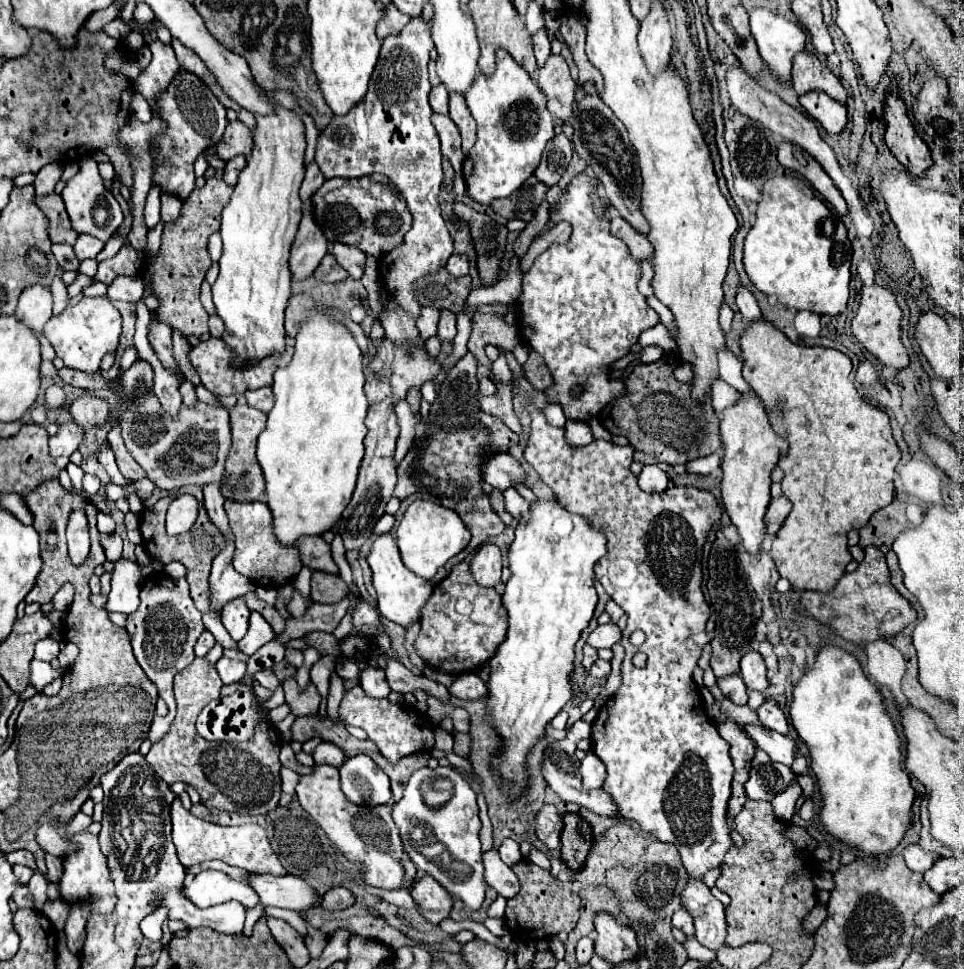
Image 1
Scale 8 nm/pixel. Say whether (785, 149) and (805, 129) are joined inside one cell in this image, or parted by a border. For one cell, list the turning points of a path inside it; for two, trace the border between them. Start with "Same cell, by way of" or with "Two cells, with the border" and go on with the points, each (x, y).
Two cells, with the border (780, 139), (794, 143), (794, 145), (801, 147), (812, 155), (822, 166), (822, 169), (830, 176), (830, 179), (832, 179), (846, 202)

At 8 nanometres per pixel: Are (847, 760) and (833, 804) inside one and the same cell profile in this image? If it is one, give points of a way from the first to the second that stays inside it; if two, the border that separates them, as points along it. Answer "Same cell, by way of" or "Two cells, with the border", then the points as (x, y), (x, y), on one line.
Same cell, by way of (845, 782)

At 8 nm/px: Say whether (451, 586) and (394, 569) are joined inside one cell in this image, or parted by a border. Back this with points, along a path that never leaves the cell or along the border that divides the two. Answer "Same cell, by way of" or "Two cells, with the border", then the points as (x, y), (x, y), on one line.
Two cells, with the border (420, 625), (425, 604), (428, 602), (428, 599), (430, 599), (430, 597), (432, 596), (435, 586)

